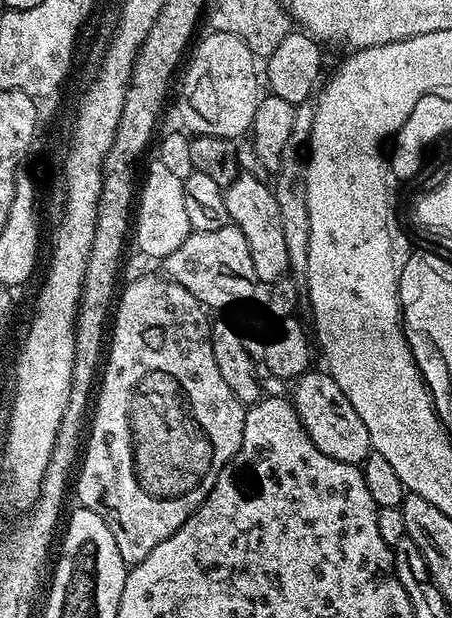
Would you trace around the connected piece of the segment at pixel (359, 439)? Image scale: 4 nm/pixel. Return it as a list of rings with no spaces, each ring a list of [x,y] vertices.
[[[309,369],[295,379],[296,391],[290,394],[290,401],[296,407],[298,416],[310,440],[314,440],[314,448],[318,448],[318,452],[326,452],[330,460],[342,460],[342,464],[360,466],[373,453],[370,432],[366,432],[366,424],[362,424],[358,412],[354,412],[354,404],[346,400],[346,392],[338,388],[331,374],[320,370]]]

